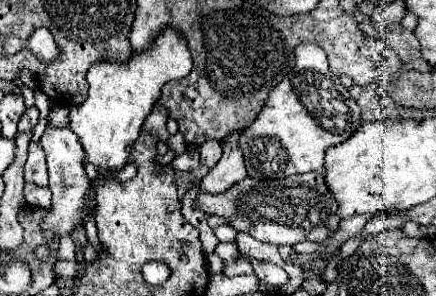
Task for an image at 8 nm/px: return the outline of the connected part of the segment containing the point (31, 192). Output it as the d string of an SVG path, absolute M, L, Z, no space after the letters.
M26 184L24 186L24 198L30 206L38 206L38 208L50 208L52 206L52 192L48 188Z

